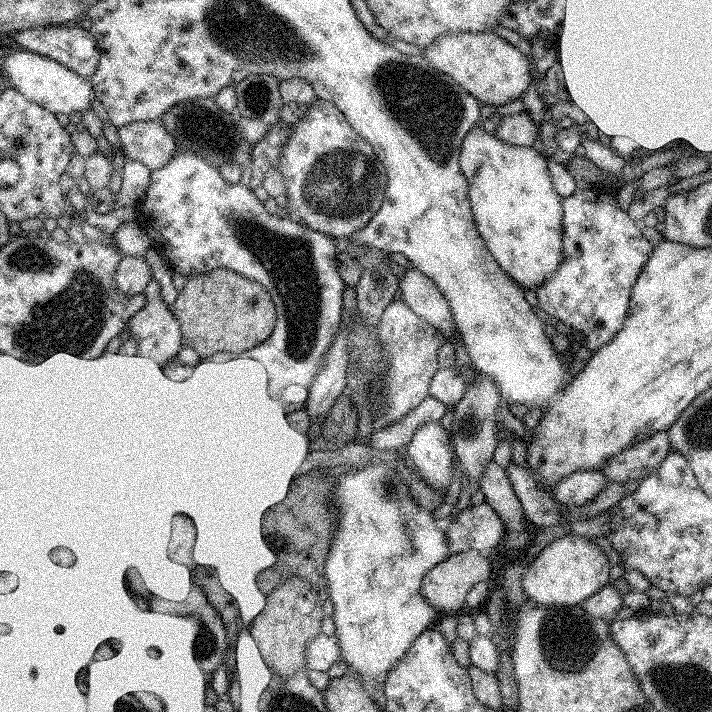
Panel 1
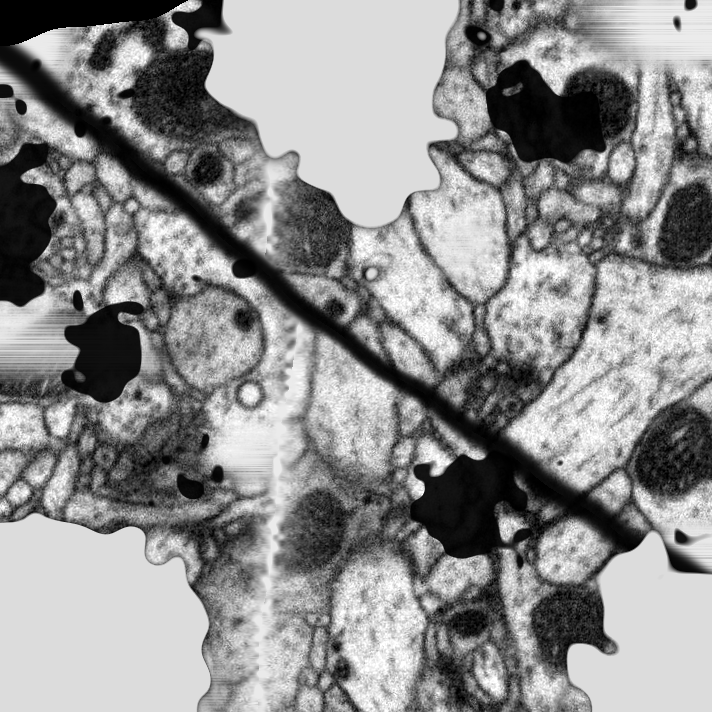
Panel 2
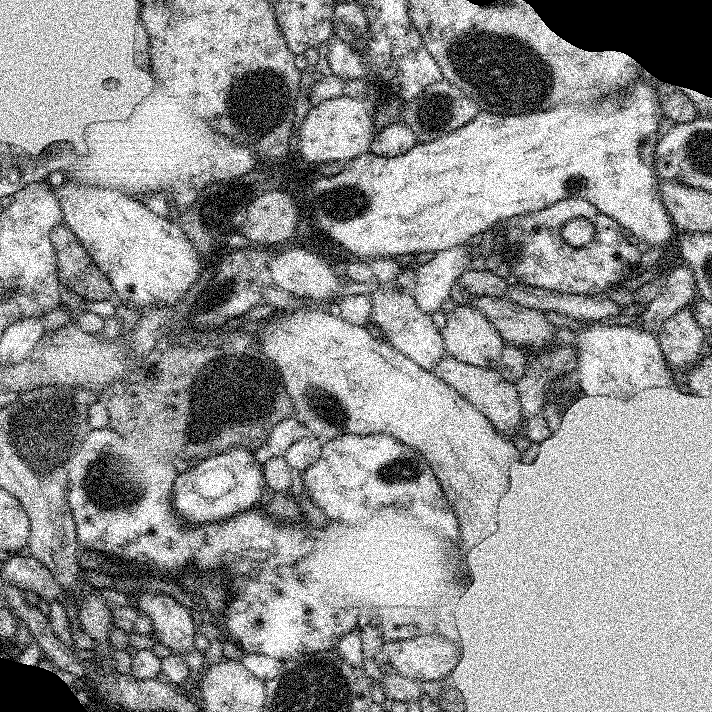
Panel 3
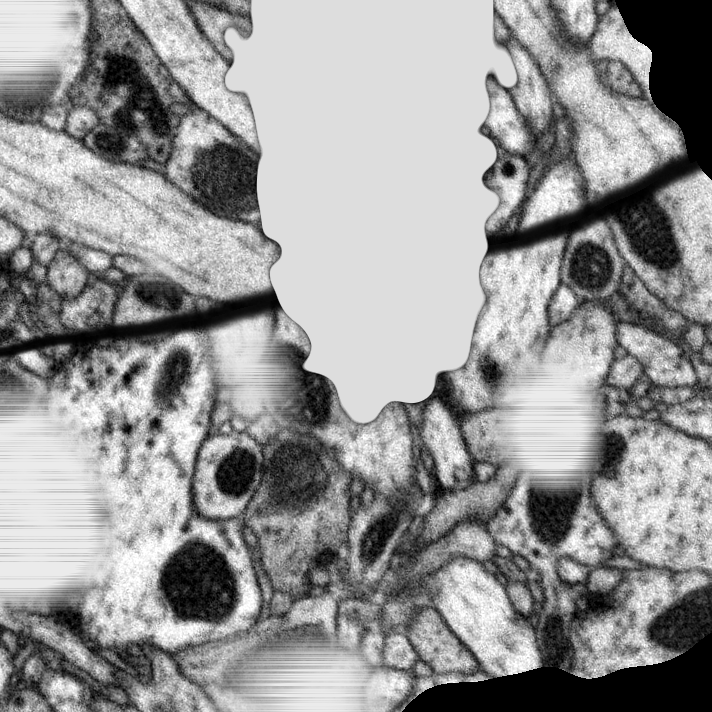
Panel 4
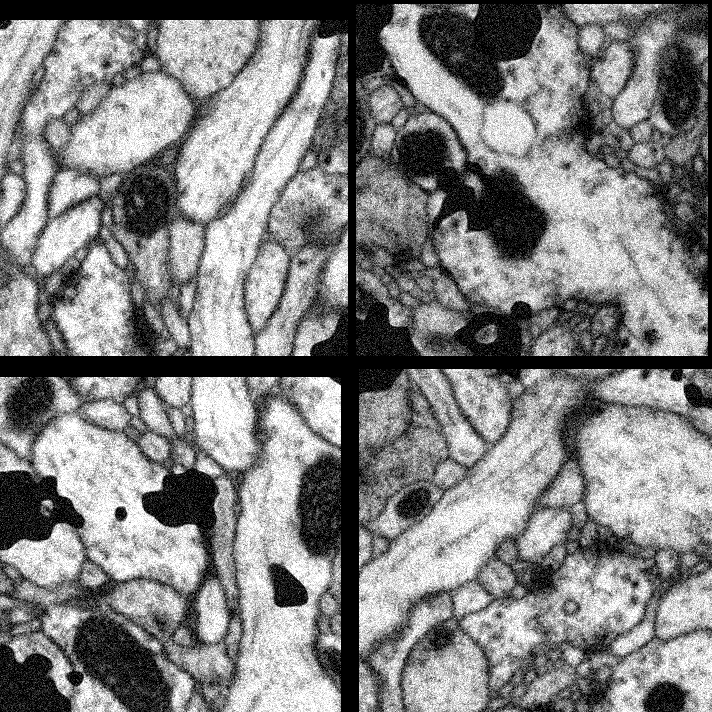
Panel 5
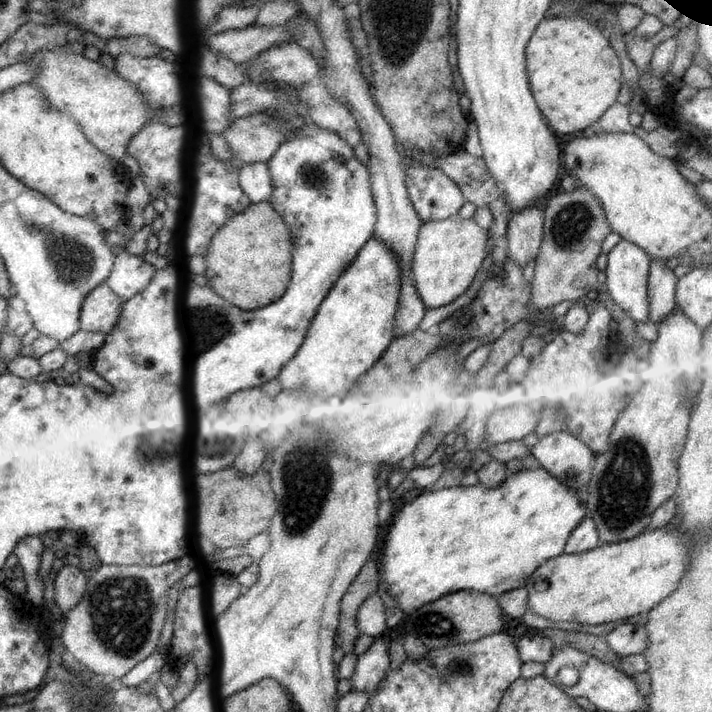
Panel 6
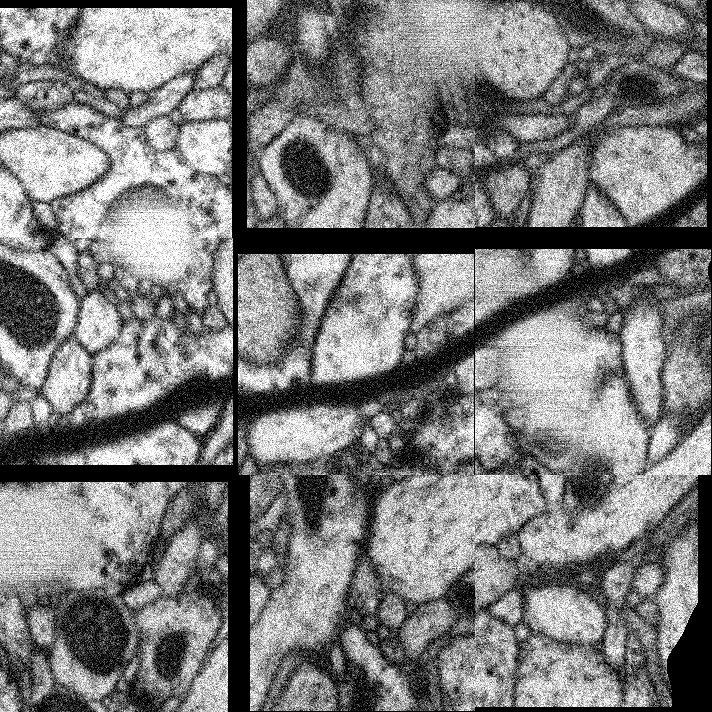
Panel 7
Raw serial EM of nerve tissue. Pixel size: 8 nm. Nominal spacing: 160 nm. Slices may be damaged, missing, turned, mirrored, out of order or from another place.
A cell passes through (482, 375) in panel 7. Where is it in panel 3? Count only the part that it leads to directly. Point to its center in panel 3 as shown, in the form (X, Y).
(469, 334)

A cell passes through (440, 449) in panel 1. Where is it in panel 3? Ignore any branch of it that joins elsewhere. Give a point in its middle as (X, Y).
(301, 271)

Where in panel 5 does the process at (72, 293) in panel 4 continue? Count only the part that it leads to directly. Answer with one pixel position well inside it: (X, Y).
(495, 576)

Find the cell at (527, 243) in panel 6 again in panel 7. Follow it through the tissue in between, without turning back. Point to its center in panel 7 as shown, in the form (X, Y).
(506, 188)

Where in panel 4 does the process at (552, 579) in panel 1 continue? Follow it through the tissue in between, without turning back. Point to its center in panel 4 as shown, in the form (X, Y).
(580, 351)

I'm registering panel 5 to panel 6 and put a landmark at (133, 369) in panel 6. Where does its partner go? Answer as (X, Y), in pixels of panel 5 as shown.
(546, 118)

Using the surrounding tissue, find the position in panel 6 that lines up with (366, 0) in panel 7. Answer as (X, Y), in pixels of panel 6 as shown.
(403, 11)

